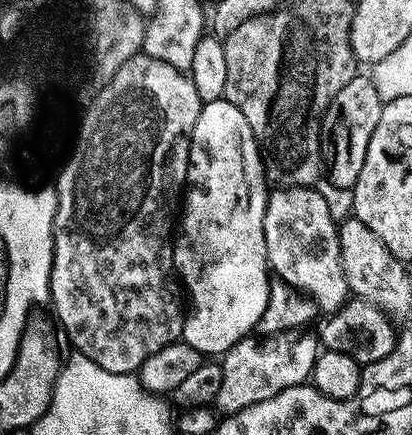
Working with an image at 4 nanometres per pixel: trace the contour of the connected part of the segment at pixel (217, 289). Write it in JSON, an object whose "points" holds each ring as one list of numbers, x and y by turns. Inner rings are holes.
{"points":[[225,97,211,100,204,103,199,112,199,120,195,120,193,135,189,141,189,176,187,185,183,191,183,214,185,210,185,238,176,243,173,255,174,267,179,271,180,281,183,283,183,290,189,293,187,313,183,318,185,331,179,334,180,341,191,344,203,356,223,356,242,338,254,333,257,322,263,316,263,312,269,303,269,287,271,285,271,267,269,258,265,254,265,209,269,203,270,191,265,190,265,166,261,163,263,151,257,141,257,137,251,132,251,124,247,124,247,116,235,108]]}

